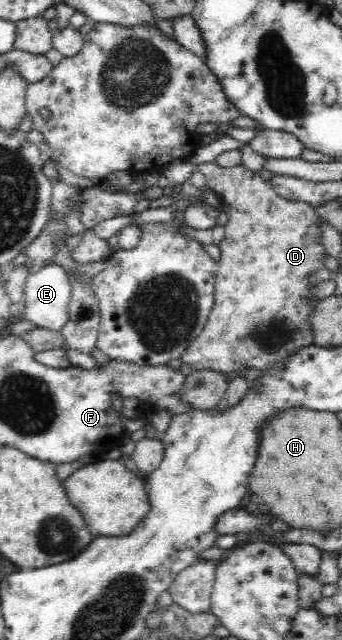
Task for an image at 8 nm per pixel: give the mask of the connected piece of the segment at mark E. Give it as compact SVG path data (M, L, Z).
M55 262L43 265L34 273L28 273L22 287L22 307L25 320L33 321L37 328L59 330L68 320L70 285L67 271Z

